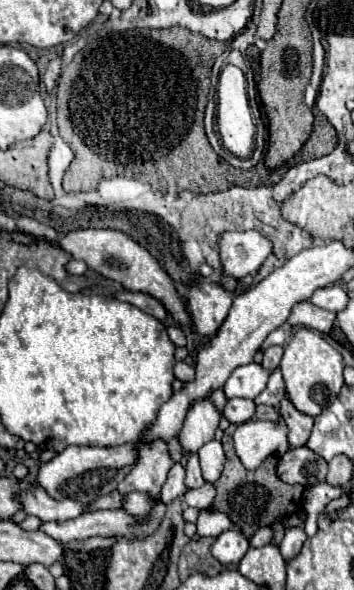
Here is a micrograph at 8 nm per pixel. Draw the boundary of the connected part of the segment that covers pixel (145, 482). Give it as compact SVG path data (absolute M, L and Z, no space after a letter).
M160 440L146 444L140 448L138 460L132 468L132 472L124 478L124 482L118 484L118 490L122 492L122 496L126 496L128 492L140 490L140 492L148 492L152 498L158 498L160 488L166 482L166 474L172 468L172 460L168 456L168 446Z

